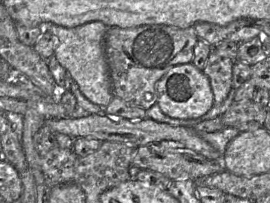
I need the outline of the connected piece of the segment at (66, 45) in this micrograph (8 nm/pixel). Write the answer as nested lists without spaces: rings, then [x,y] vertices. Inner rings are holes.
[[[100,21],[88,22],[73,28],[65,28],[52,23],[40,26],[55,36],[54,57],[65,68],[69,77],[75,81],[81,93],[92,103],[105,108],[114,96],[104,51],[108,27]]]

